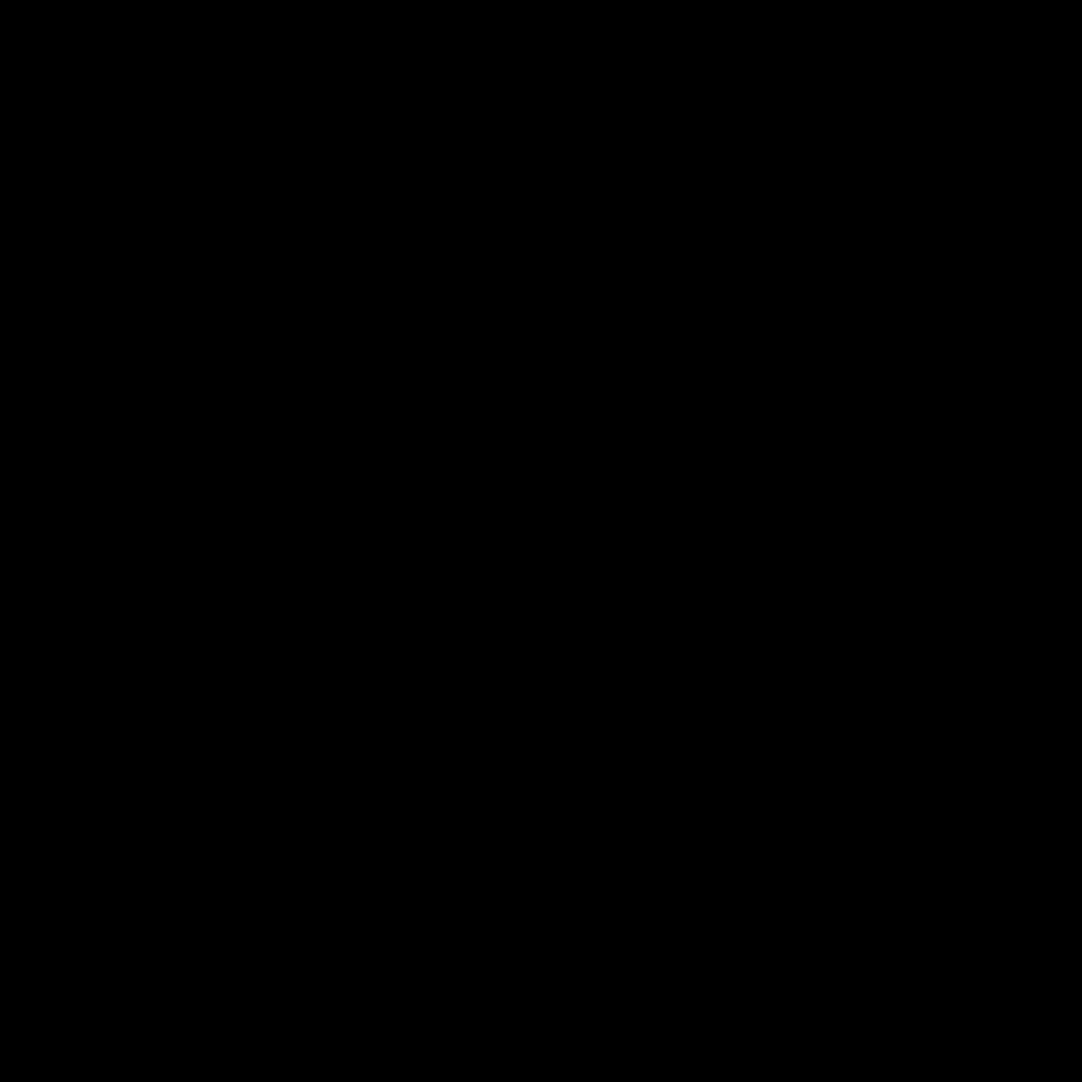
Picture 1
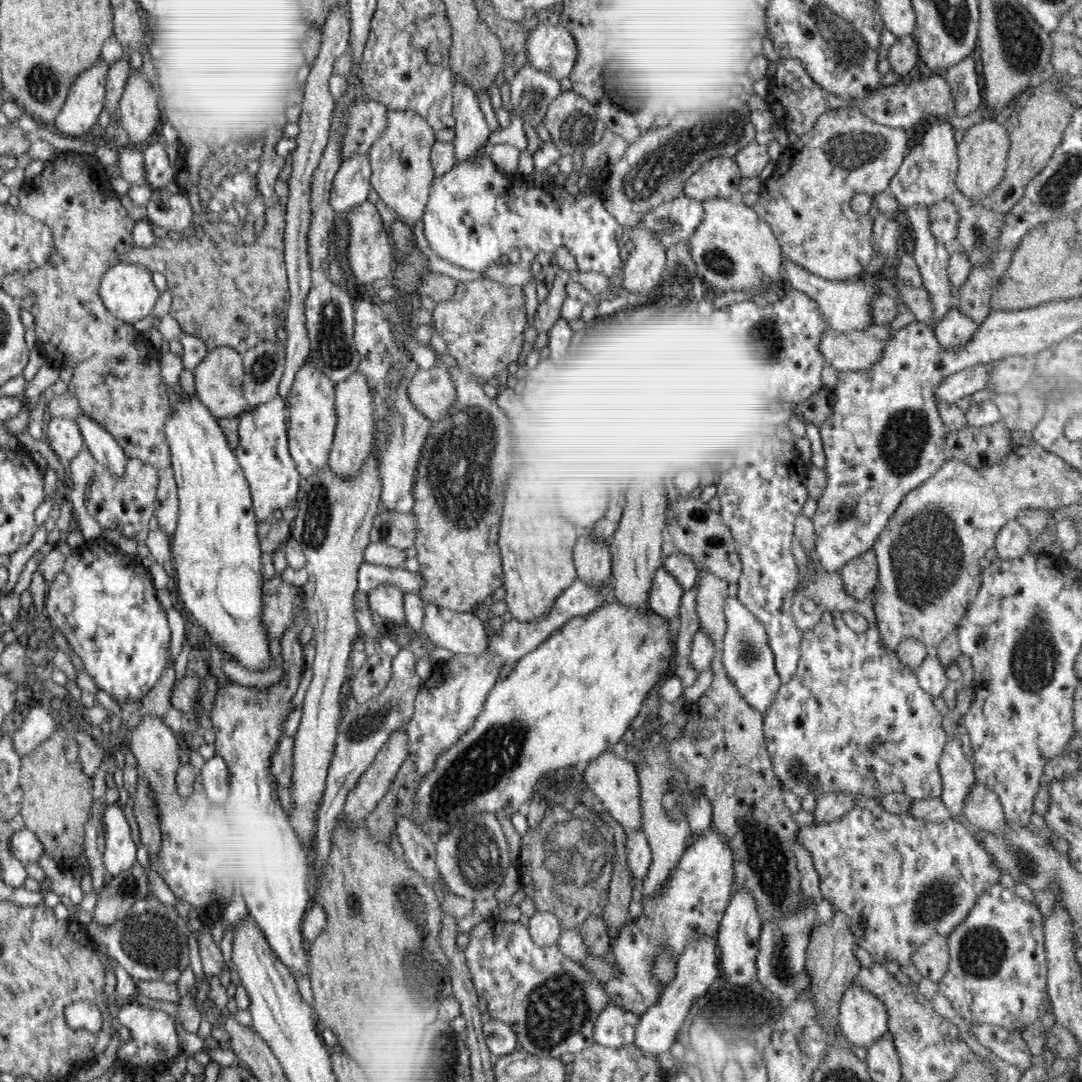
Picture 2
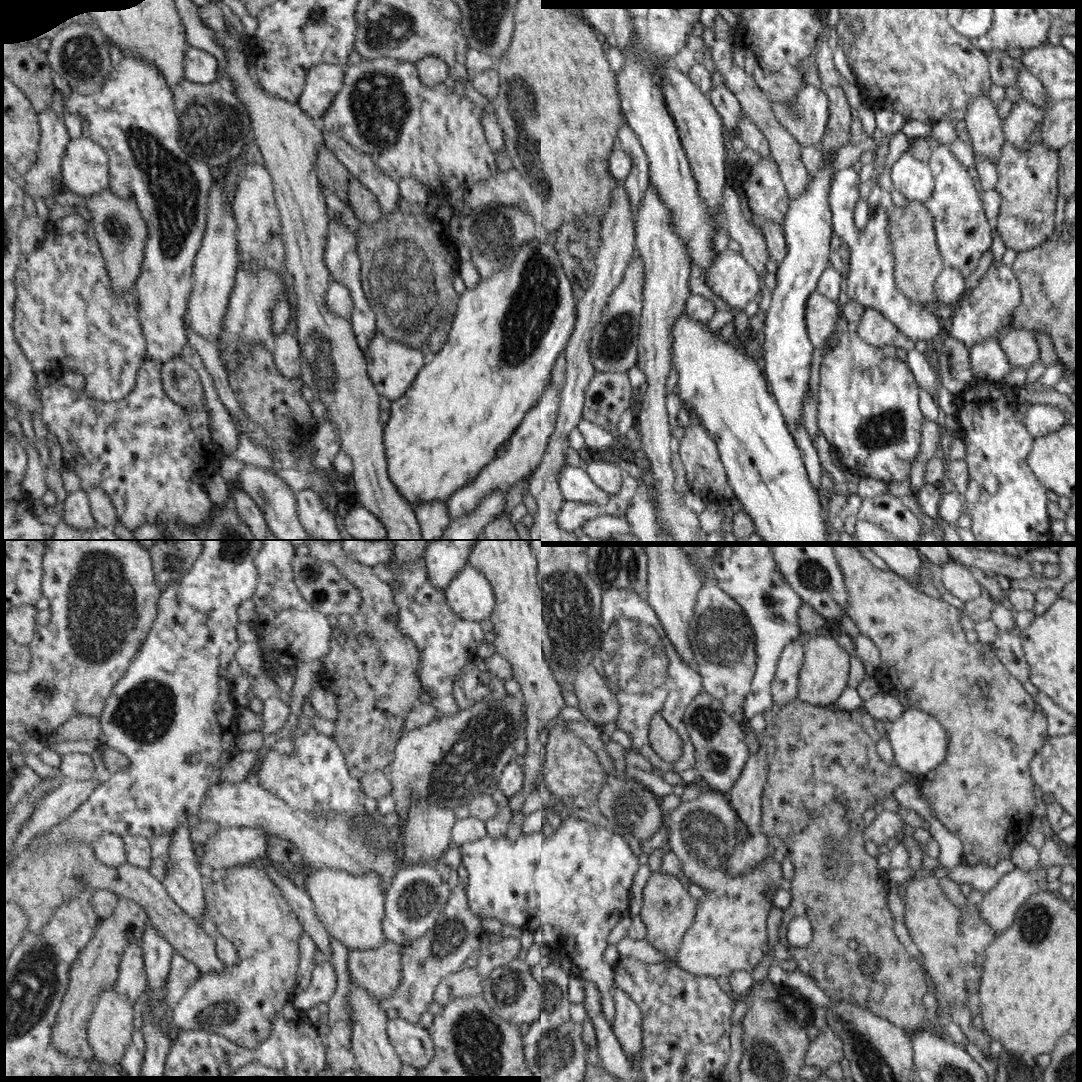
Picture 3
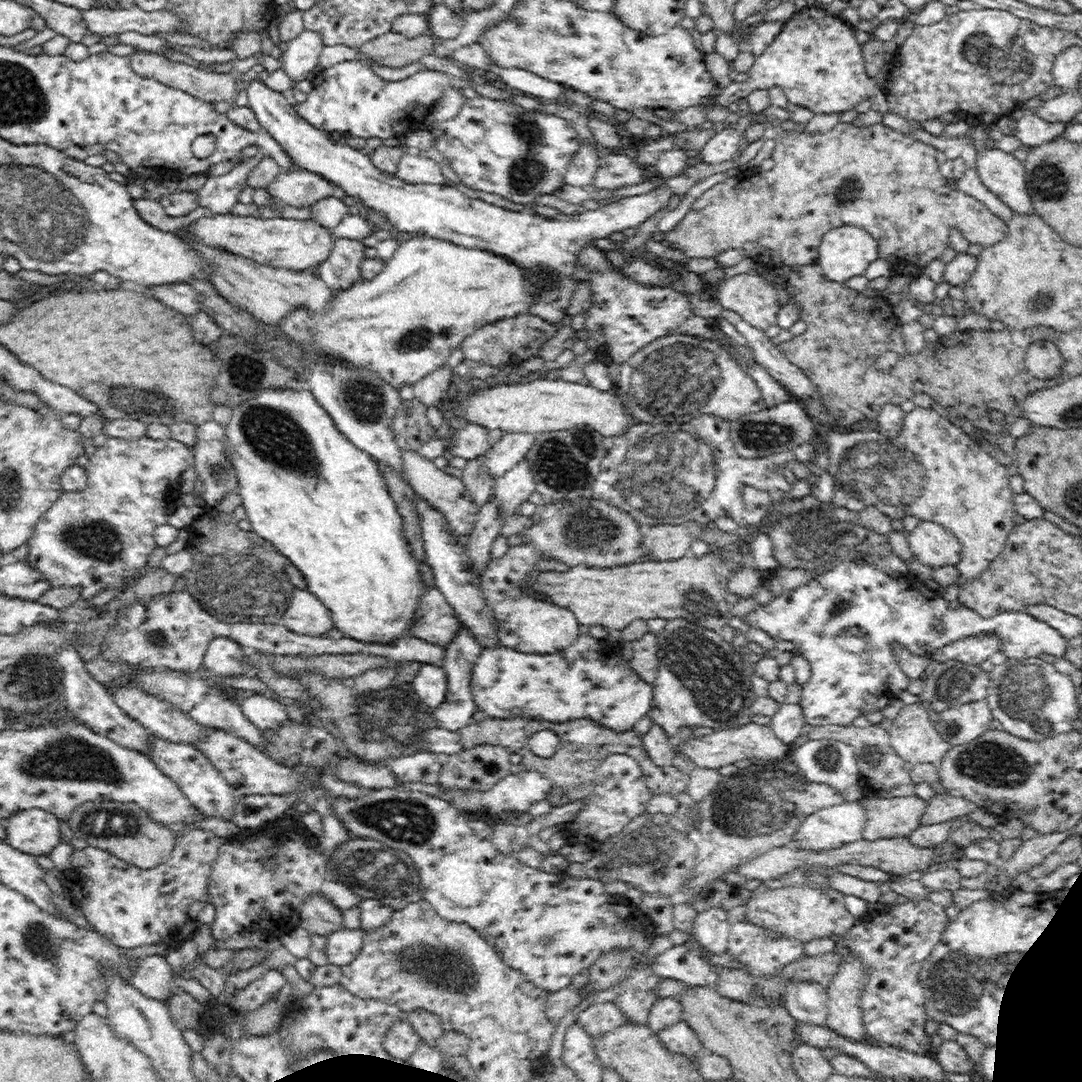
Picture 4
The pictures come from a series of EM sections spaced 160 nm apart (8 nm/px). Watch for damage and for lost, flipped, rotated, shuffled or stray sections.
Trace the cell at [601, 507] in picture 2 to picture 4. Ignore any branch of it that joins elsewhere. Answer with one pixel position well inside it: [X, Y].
[527, 623]

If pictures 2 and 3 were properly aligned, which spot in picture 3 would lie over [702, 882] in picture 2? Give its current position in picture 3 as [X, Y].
[269, 258]

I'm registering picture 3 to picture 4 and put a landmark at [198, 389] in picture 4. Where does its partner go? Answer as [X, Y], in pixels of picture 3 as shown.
[549, 186]

